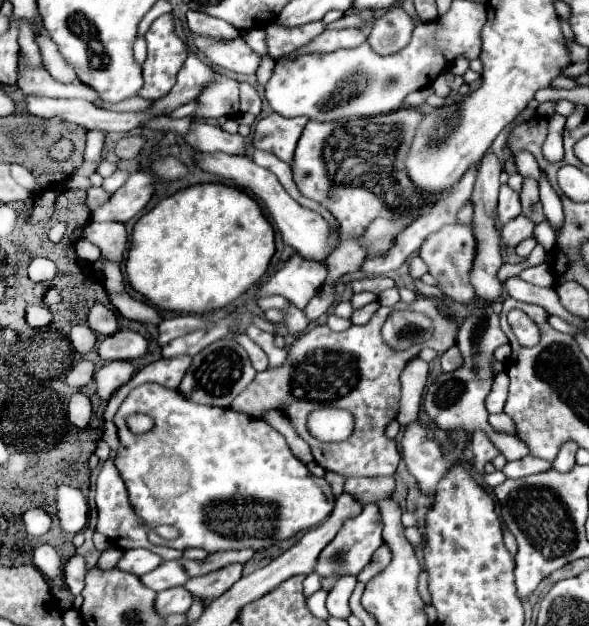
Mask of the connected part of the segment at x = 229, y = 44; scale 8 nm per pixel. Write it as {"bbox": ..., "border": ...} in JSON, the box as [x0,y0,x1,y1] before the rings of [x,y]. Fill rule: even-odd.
{"bbox":[195,37,261,75],"border":[[[195,37],[195,45],[209,57],[213,65],[229,69],[239,75],[255,75],[261,63],[261,55],[255,55],[247,43],[239,37],[235,41],[205,41],[203,37]]]}

